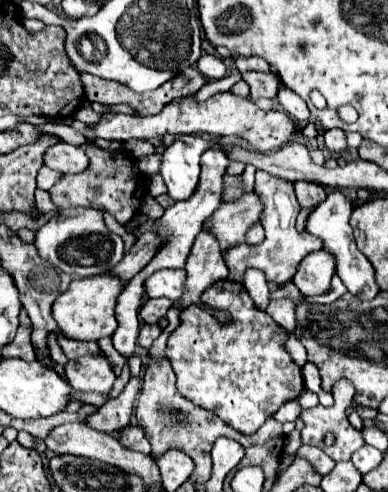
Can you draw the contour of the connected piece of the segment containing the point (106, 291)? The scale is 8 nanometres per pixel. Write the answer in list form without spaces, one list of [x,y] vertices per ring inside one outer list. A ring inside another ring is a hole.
[[[94,275],[86,279],[74,279],[70,287],[54,301],[52,307],[58,331],[70,339],[80,339],[80,341],[98,341],[102,337],[112,337],[118,327],[114,317],[114,307],[124,285],[126,283],[114,275]]]

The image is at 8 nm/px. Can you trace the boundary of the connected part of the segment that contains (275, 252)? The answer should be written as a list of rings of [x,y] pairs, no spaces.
[[[258,173],[256,175],[256,189],[254,191],[260,195],[260,201],[264,205],[262,227],[266,231],[266,237],[264,237],[264,241],[260,245],[250,247],[250,245],[242,243],[242,245],[236,245],[234,249],[226,251],[224,261],[226,261],[226,267],[230,271],[228,279],[234,279],[234,281],[240,283],[244,271],[248,267],[254,267],[254,269],[264,271],[268,281],[284,285],[284,283],[288,283],[294,277],[302,257],[306,257],[308,253],[318,251],[320,243],[308,231],[304,231],[304,233],[296,231],[296,217],[298,217],[300,205],[298,205],[296,195],[294,195],[294,183],[278,179],[278,177],[272,177],[272,175],[266,175],[264,179],[260,179],[260,173]]]

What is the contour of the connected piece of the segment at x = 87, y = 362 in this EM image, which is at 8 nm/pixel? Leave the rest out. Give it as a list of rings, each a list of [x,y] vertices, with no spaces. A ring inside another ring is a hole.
[[[88,355],[76,361],[68,361],[66,379],[76,391],[108,393],[116,381],[116,375],[104,357]]]

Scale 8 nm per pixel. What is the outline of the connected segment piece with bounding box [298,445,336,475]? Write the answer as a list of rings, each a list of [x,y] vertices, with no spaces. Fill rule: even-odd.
[[[302,445],[302,449],[298,451],[298,455],[310,459],[312,465],[316,467],[316,471],[318,471],[320,475],[330,473],[330,471],[334,469],[334,465],[336,465],[336,463],[334,463],[322,449],[318,449],[318,447],[306,447],[306,445]]]

